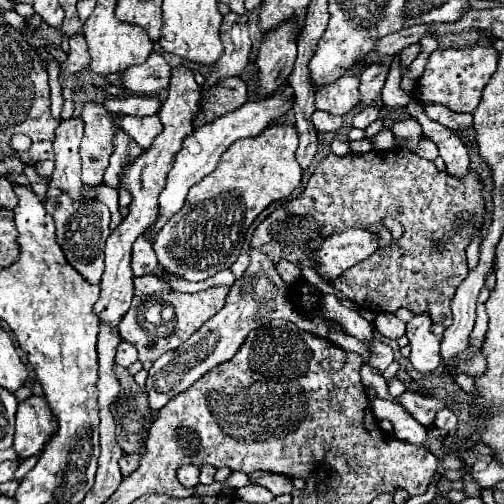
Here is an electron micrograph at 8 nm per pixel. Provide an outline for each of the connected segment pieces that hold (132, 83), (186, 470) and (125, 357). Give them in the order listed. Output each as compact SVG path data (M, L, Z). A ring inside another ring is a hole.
M152 53L140 67L130 67L122 73L126 89L140 95L160 95L170 81L170 65L160 53Z
M182 465L178 469L178 481L184 487L196 487L198 485L198 467L194 467L194 465Z
M120 341L118 351L116 351L116 363L122 365L122 367L130 367L136 359L138 359L138 355L134 351L134 345L126 343L126 341Z

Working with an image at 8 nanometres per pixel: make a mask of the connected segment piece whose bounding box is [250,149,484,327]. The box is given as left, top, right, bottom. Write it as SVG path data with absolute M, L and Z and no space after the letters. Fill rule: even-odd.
M392 149L392 151L370 151L370 153L350 153L344 157L328 155L316 169L310 181L306 183L306 191L298 195L298 199L288 201L286 205L278 207L270 217L266 217L258 229L254 231L250 247L258 247L270 255L270 259L280 261L288 259L298 267L314 267L314 247L322 243L324 235L340 233L346 227L370 227L382 225L384 217L398 219L406 233L400 243L392 243L388 249L380 249L372 253L362 263L354 265L344 271L332 285L342 291L356 307L364 307L374 313L394 313L396 309L404 307L410 309L414 315L430 315L432 323L440 323L450 327L452 311L450 301L458 289L458 285L468 275L466 263L466 245L472 241L474 235L480 233L484 223L484 199L482 199L482 183L474 171L468 175L454 179L442 171L432 161L418 157L406 149Z

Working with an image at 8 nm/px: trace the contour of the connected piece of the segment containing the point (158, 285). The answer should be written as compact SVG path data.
M144 275L144 277L134 277L134 287L136 287L136 295L150 295L154 291L164 291L170 289L168 283L164 285L158 277L154 275Z

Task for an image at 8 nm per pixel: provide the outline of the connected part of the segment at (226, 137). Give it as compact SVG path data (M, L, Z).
M286 83L284 91L274 93L262 101L248 101L238 111L232 111L230 115L222 115L222 117L214 119L212 123L202 125L190 137L186 137L182 143L182 149L174 155L172 169L168 171L168 177L166 177L168 179L166 187L160 193L160 211L158 211L160 215L158 215L156 223L152 227L148 227L146 239L154 239L154 231L158 231L158 227L162 227L162 223L166 223L166 219L170 215L174 215L178 209L182 209L190 187L196 185L210 171L214 171L214 167L218 165L218 159L222 157L222 151L226 151L226 147L230 147L236 139L242 139L242 137L258 137L266 127L280 121L292 107L294 107L294 89L290 83Z

